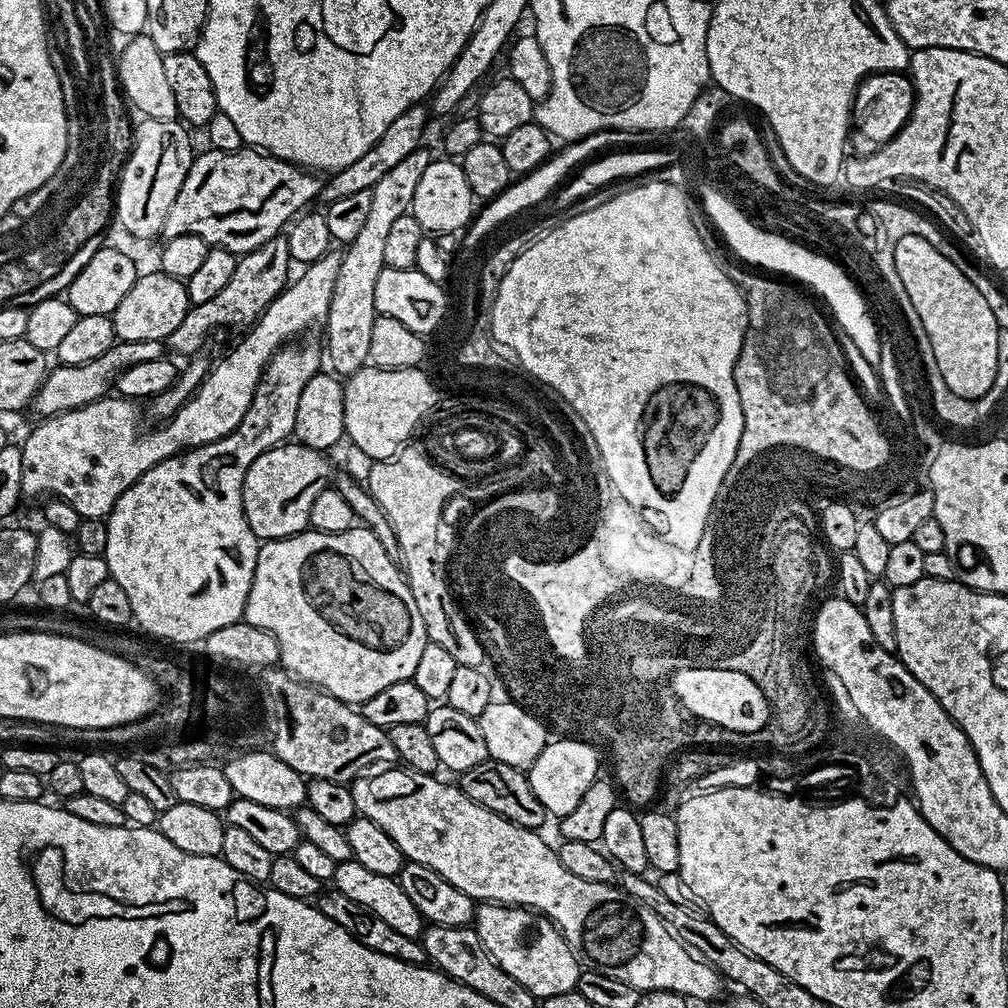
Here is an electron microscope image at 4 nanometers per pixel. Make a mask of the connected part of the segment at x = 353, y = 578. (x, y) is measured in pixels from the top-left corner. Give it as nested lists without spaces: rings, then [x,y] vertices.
[[[357,526],[346,530],[342,534],[322,534],[305,530],[296,536],[287,536],[281,540],[265,540],[260,545],[258,562],[254,566],[254,582],[250,586],[250,594],[246,598],[243,619],[250,626],[258,626],[270,634],[278,642],[280,651],[280,664],[284,671],[291,672],[297,680],[304,681],[321,692],[329,692],[344,704],[359,706],[364,704],[374,694],[386,690],[386,686],[394,686],[394,682],[411,680],[414,670],[418,670],[418,661],[422,650],[429,644],[428,631],[422,622],[422,614],[418,614],[418,602],[414,602],[414,594],[408,588],[408,581],[397,561],[382,550],[382,542],[374,538],[374,534],[365,526]]]

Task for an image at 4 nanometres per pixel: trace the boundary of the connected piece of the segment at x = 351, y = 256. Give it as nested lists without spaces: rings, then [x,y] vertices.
[[[421,146],[414,149],[406,158],[402,158],[402,162],[398,162],[398,166],[394,166],[394,170],[390,170],[382,177],[377,184],[372,187],[372,197],[374,202],[370,205],[366,222],[359,232],[358,238],[354,238],[354,242],[350,242],[343,249],[340,257],[340,265],[338,266],[338,278],[334,282],[334,290],[330,298],[330,306],[328,307],[328,317],[324,323],[326,330],[326,358],[330,360],[332,369],[337,375],[349,376],[365,367],[368,361],[370,350],[371,327],[377,318],[377,310],[374,306],[374,285],[378,282],[378,274],[382,274],[384,269],[384,250],[386,237],[397,218],[409,215],[412,211],[412,203],[414,202],[414,189],[418,187],[418,182],[422,179],[422,174],[426,170],[426,166],[430,166],[433,162],[433,153],[427,152],[427,147]]]

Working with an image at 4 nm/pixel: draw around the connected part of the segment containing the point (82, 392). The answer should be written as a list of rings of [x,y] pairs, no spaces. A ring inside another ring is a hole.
[[[122,340],[110,346],[106,354],[94,358],[94,362],[85,364],[60,364],[53,367],[36,391],[30,408],[37,412],[37,417],[58,416],[61,412],[69,412],[75,408],[86,406],[95,400],[102,400],[109,395],[116,379],[130,366],[138,366],[138,362],[154,362],[165,355],[166,348],[159,340],[150,342],[130,342]]]

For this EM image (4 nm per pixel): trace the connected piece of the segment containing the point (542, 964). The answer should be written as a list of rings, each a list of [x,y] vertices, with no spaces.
[[[484,902],[477,907],[474,927],[494,962],[498,962],[510,978],[518,978],[518,982],[537,998],[566,994],[579,985],[580,963],[559,928],[539,912],[523,906]]]

